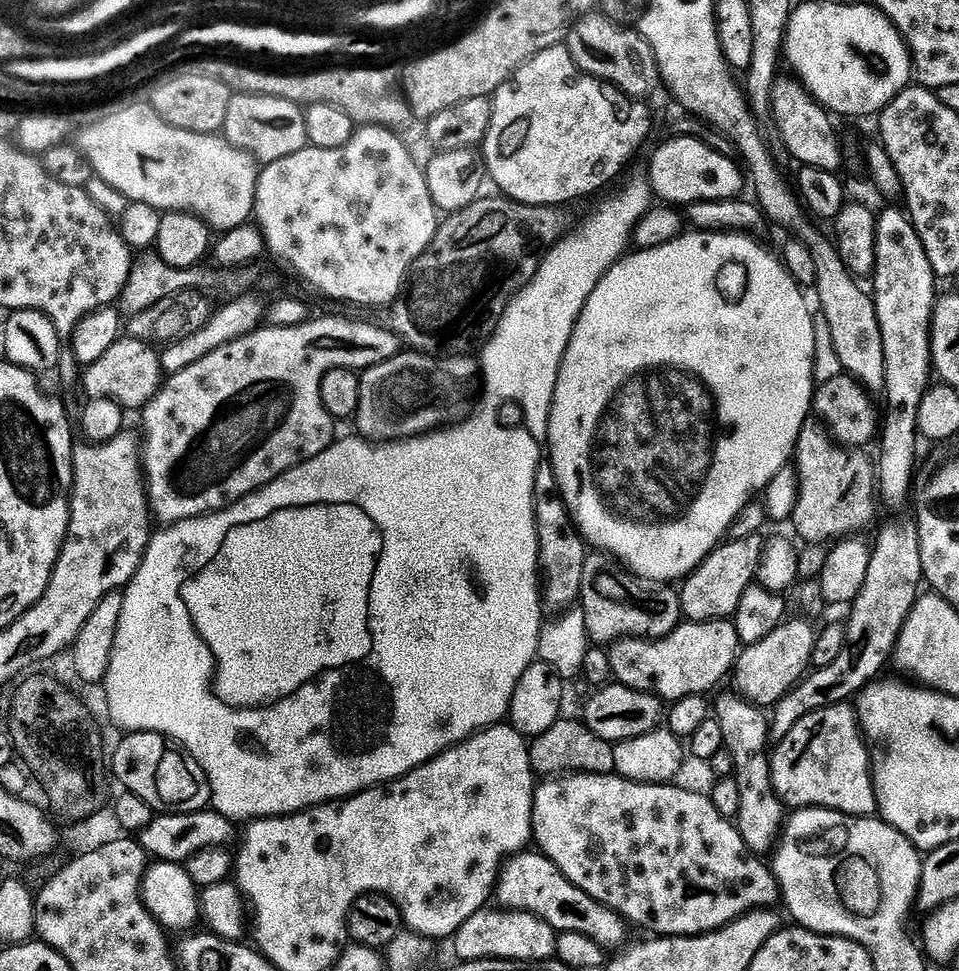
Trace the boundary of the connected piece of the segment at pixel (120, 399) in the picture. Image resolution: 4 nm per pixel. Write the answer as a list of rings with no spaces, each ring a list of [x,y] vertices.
[[[131,335],[114,342],[98,362],[87,365],[82,372],[82,384],[91,399],[107,397],[115,400],[125,410],[143,409],[156,396],[162,387],[162,367],[160,352],[147,340],[137,340]]]

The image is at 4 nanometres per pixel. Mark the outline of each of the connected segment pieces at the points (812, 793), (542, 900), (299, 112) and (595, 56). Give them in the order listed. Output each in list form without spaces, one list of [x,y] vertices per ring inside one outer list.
[[[851,703],[832,704],[829,708],[806,714],[806,718],[802,718],[798,726],[794,726],[794,730],[783,733],[779,740],[780,745],[772,756],[770,779],[776,795],[789,809],[832,808],[848,816],[872,818],[877,815],[868,746],[864,743],[860,721],[857,720],[855,707]]]
[[[525,850],[511,857],[503,865],[500,879],[496,881],[494,900],[497,900],[495,903],[501,909],[529,912],[531,916],[545,920],[557,933],[586,934],[586,938],[598,942],[598,946],[602,946],[605,950],[616,947],[619,949],[625,943],[624,917],[590,898],[590,894],[578,890],[578,886],[567,880],[558,870],[558,866],[554,866],[554,862],[550,862],[547,856],[536,850]]]
[[[236,94],[230,102],[230,110],[226,110],[222,135],[235,148],[249,152],[257,161],[265,165],[273,164],[275,160],[298,154],[309,147],[304,114],[305,109],[301,105],[289,100],[273,96]]]
[[[596,12],[586,14],[581,19],[579,17],[569,29],[566,47],[575,64],[583,72],[615,85],[633,99],[653,95],[662,81],[651,46],[635,29],[619,26],[603,13]]]

